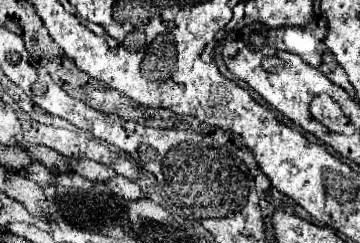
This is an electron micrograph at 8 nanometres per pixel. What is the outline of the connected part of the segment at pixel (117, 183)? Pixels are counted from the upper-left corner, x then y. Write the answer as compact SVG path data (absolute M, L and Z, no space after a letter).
M116 176L116 180L110 180L106 184L114 194L122 196L124 200L140 200L142 198L142 190L136 182L124 178L124 176Z

